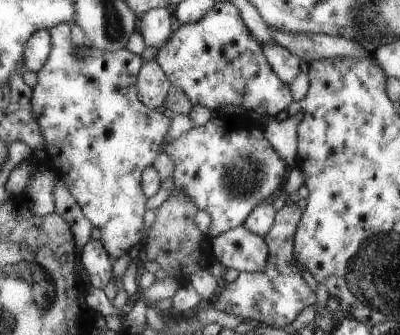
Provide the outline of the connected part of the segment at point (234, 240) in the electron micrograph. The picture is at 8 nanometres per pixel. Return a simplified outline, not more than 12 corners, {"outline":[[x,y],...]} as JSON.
{"outline":[[243,225],[211,238],[214,259],[227,269],[260,272],[269,249]]}

